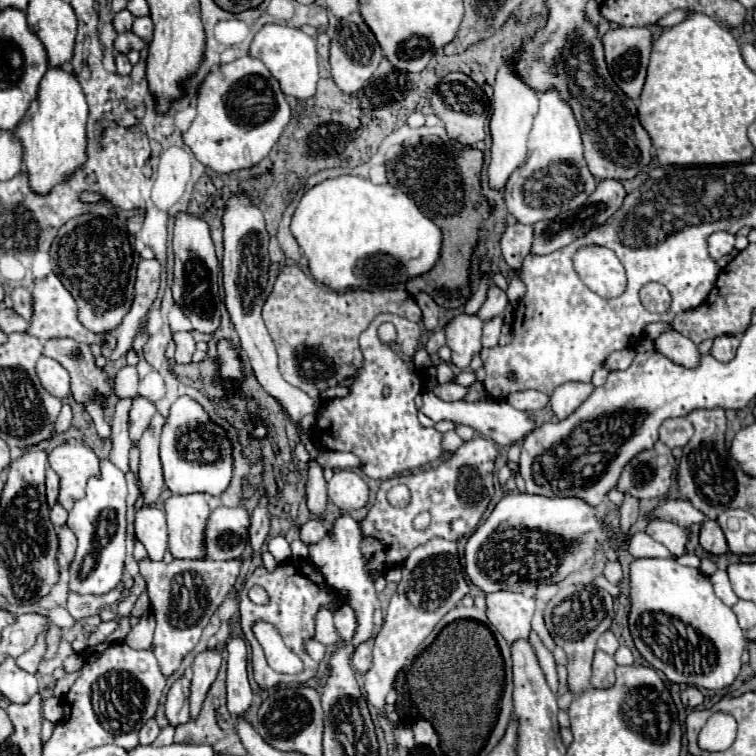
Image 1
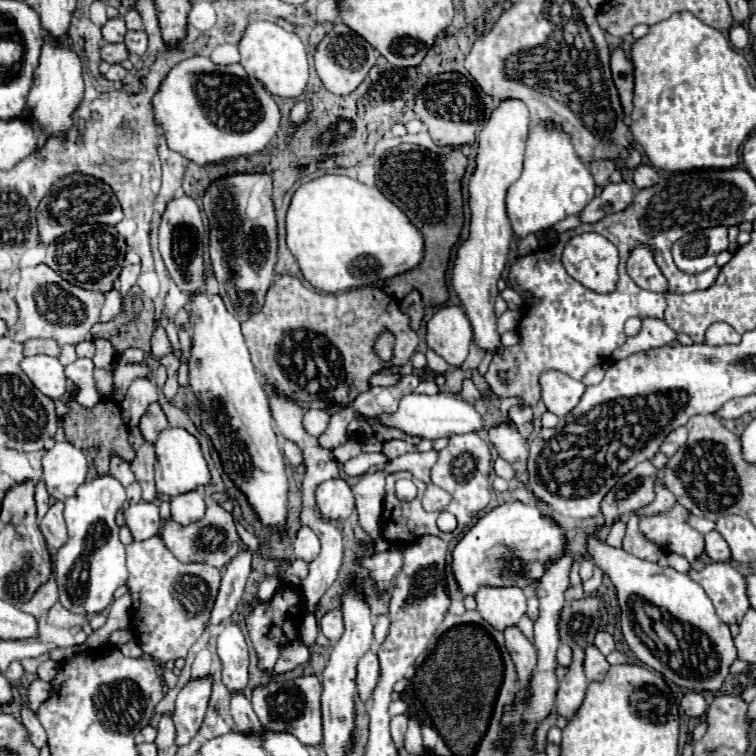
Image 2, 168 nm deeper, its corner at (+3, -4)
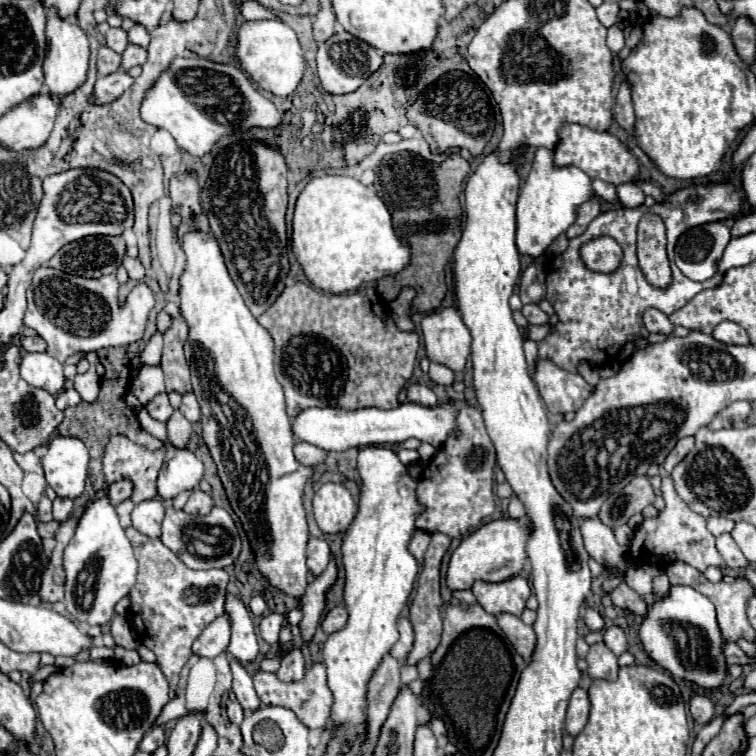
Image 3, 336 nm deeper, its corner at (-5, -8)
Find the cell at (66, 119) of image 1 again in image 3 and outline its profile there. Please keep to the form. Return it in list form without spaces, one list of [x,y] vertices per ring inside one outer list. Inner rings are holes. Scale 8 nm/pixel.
[[[54,8],[46,10],[48,26],[46,26],[46,38],[48,38],[48,54],[44,60],[44,78],[46,86],[52,98],[66,98],[68,94],[76,92],[88,72],[88,38],[82,32],[82,28],[74,20],[62,20]]]

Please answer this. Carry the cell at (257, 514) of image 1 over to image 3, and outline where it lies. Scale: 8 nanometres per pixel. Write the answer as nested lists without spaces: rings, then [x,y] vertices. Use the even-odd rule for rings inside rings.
[[[224,612],[212,624],[208,624],[204,628],[204,632],[196,638],[196,644],[192,646],[194,654],[214,658],[220,652],[226,652],[228,640],[230,640],[230,630],[232,630],[232,622],[230,622],[228,612]]]

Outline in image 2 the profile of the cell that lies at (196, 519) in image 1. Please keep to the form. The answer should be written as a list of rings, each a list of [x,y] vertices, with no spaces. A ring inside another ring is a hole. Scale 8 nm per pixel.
[[[196,490],[180,494],[180,496],[174,496],[170,500],[170,506],[172,506],[172,518],[178,524],[196,522],[196,520],[200,520],[204,516],[204,510],[206,510],[202,494],[196,492]]]

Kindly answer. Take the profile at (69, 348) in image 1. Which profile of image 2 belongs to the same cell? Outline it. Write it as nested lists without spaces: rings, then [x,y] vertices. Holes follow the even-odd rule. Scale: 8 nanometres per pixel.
[[[26,340],[24,342],[24,354],[34,356],[34,354],[48,354],[48,356],[58,356],[60,348],[54,340]]]

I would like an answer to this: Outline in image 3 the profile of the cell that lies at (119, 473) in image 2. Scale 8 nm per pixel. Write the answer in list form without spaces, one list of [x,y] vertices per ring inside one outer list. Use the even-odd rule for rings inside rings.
[[[122,478],[118,482],[112,482],[108,486],[108,496],[112,500],[112,504],[120,504],[122,500],[130,498],[132,496],[132,490],[134,490],[134,484],[130,478]]]

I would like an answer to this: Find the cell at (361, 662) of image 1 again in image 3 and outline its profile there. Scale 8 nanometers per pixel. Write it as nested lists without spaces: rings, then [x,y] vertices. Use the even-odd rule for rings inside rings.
[[[390,654],[382,658],[380,666],[368,682],[368,706],[366,706],[366,736],[362,744],[362,754],[372,754],[376,740],[380,738],[380,728],[386,722],[390,708],[400,690],[400,662]]]

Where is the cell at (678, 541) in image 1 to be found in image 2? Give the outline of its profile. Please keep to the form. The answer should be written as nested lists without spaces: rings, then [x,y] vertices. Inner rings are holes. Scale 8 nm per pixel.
[[[674,504],[668,512],[640,518],[640,532],[660,550],[684,556],[690,564],[704,552],[704,536],[688,524],[690,512]]]

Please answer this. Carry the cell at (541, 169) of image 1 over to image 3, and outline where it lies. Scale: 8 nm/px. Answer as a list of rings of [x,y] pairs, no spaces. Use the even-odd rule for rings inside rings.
[[[538,148],[526,184],[518,196],[516,210],[516,246],[526,256],[540,256],[548,244],[576,220],[578,208],[592,200],[592,180],[576,166],[556,166],[554,152],[548,148]]]

